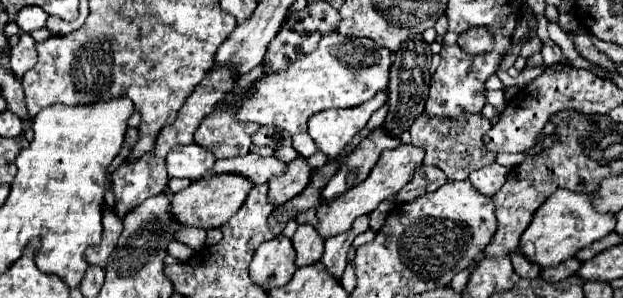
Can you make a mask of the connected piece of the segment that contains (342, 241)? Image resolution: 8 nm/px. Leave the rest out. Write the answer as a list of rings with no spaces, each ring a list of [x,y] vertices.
[[[364,215],[364,217],[358,217],[358,219],[354,221],[354,225],[352,225],[350,231],[326,239],[326,243],[324,243],[324,255],[322,255],[320,261],[324,263],[326,271],[328,271],[334,279],[340,279],[340,277],[342,277],[342,273],[344,273],[344,269],[346,269],[346,251],[350,249],[352,241],[354,241],[360,233],[364,233],[366,229],[368,229],[368,217]]]

